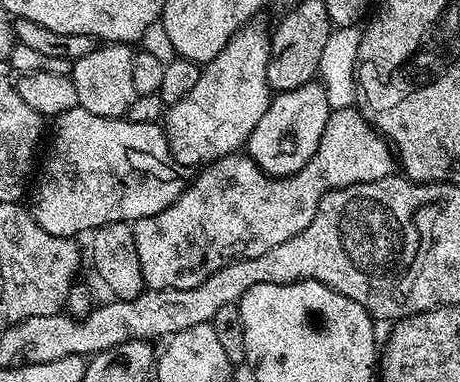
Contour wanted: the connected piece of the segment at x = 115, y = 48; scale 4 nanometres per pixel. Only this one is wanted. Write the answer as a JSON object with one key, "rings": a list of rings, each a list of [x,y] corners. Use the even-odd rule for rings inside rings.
{"rings":[[[97,44],[81,59],[73,62],[72,80],[77,93],[77,105],[95,116],[123,118],[137,98],[135,50],[129,44]]]}

